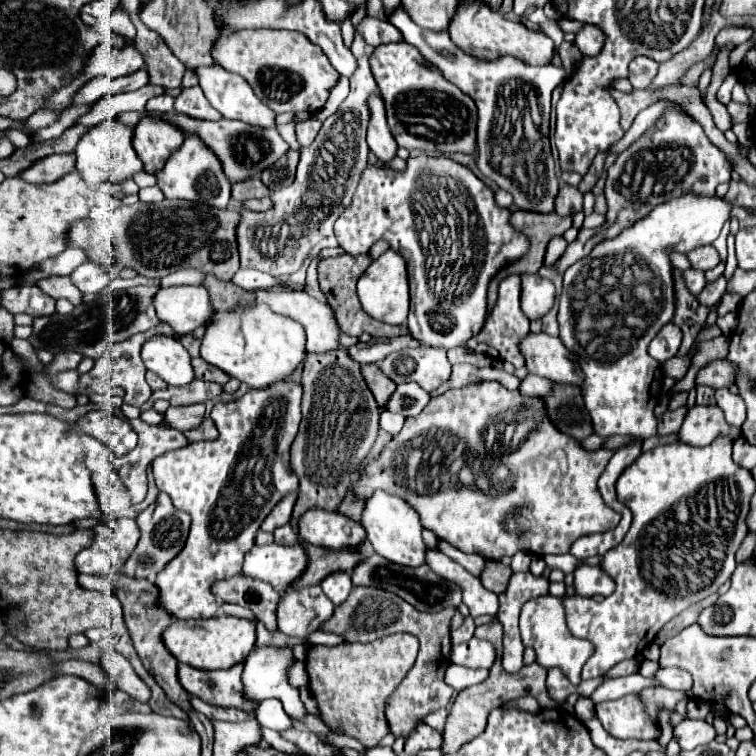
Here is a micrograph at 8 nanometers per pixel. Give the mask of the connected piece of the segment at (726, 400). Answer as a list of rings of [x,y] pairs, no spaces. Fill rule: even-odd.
[[[718,388],[716,390],[716,402],[722,408],[728,424],[742,426],[742,422],[746,418],[746,406],[736,392],[730,392],[728,388]]]

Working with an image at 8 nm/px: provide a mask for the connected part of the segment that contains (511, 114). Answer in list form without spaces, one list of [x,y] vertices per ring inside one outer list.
[[[396,8],[392,16],[388,18],[404,36],[404,40],[420,50],[424,60],[438,68],[452,84],[460,86],[462,92],[466,92],[478,106],[478,168],[484,176],[492,178],[500,188],[508,190],[514,196],[514,204],[522,210],[532,212],[552,212],[554,210],[554,198],[560,188],[560,180],[554,176],[554,160],[550,152],[550,140],[548,140],[548,122],[550,122],[550,96],[558,82],[564,80],[564,70],[546,64],[546,66],[528,66],[524,62],[518,62],[516,58],[504,56],[496,58],[492,62],[472,58],[464,54],[448,34],[430,32],[426,28],[420,28],[412,22],[412,18],[406,14],[404,8]]]

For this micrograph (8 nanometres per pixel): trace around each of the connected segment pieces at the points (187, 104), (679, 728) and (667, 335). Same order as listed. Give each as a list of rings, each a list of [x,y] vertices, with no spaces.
[[[200,86],[184,88],[182,94],[176,98],[174,108],[180,114],[200,118],[200,120],[220,120],[222,118],[222,114],[210,106],[210,102],[206,100],[206,96],[204,96]]]
[[[682,720],[674,726],[674,738],[682,750],[694,750],[700,744],[708,744],[716,738],[712,724],[704,720]]]
[[[666,324],[660,330],[660,334],[656,334],[656,338],[650,342],[648,354],[658,362],[666,362],[676,356],[680,344],[682,344],[682,330],[678,330],[676,324]]]

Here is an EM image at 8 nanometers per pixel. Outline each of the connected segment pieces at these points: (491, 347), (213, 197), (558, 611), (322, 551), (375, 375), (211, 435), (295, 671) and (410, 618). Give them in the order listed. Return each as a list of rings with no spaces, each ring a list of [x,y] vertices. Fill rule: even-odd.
[[[510,276],[500,284],[498,290],[498,304],[492,310],[490,318],[486,320],[484,328],[480,330],[480,334],[476,334],[474,338],[468,340],[468,346],[476,352],[486,352],[488,356],[502,360],[502,362],[512,362],[516,368],[524,366],[524,358],[520,352],[520,342],[530,334],[530,320],[526,318],[526,314],[520,308],[520,294],[522,294],[522,284],[520,284],[520,276]]]
[[[186,136],[184,144],[168,158],[166,166],[156,174],[158,186],[166,198],[180,198],[190,202],[204,202],[214,208],[226,208],[230,200],[230,182],[222,174],[222,166],[206,146],[194,136]]]
[[[538,596],[528,600],[522,606],[520,612],[520,632],[522,632],[522,642],[526,646],[534,648],[536,652],[536,662],[542,668],[560,668],[562,674],[574,684],[580,684],[580,670],[586,664],[586,660],[594,654],[594,644],[584,638],[572,636],[568,624],[566,624],[566,610],[564,610],[564,600],[556,596]]]
[[[298,534],[298,542],[304,546],[306,556],[308,556],[308,566],[306,570],[288,586],[288,588],[300,588],[300,586],[316,586],[320,584],[328,574],[336,570],[352,570],[362,556],[356,550],[346,550],[346,554],[330,554],[328,549],[312,546],[304,542]]]
[[[362,364],[362,376],[382,408],[386,398],[390,398],[390,394],[394,392],[396,384],[378,368],[378,364]]]
[[[206,416],[204,422],[202,422],[198,428],[184,432],[184,436],[186,436],[190,442],[198,442],[198,440],[214,440],[216,434],[218,434],[218,430],[216,430],[216,426],[214,426],[214,422],[212,422],[210,416]]]
[[[297,661],[288,669],[288,679],[292,686],[300,688],[300,686],[308,685],[308,675],[304,662]]]
[[[358,586],[352,588],[348,600],[336,606],[334,616],[322,626],[324,632],[342,636],[346,642],[370,642],[394,632],[410,632],[420,640],[420,654],[386,702],[386,720],[394,738],[408,738],[408,734],[422,722],[422,718],[438,708],[444,708],[454,690],[444,682],[444,672],[450,664],[450,620],[454,608],[444,608],[440,612],[420,612],[404,600],[380,600],[378,588]]]

